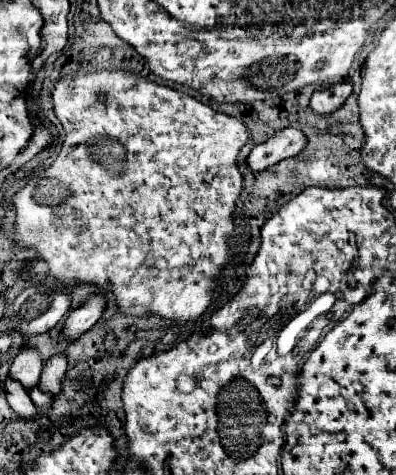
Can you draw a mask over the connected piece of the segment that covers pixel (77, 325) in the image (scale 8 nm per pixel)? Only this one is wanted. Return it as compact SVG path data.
M90 296L80 308L76 308L68 314L62 334L70 342L78 340L86 330L90 330L98 322L98 318L104 312L104 306L106 306L106 300L102 296Z

